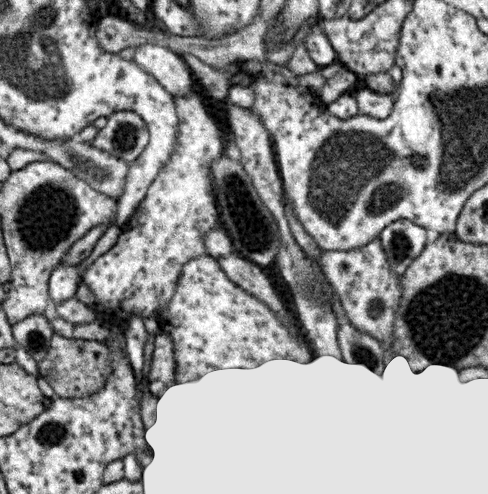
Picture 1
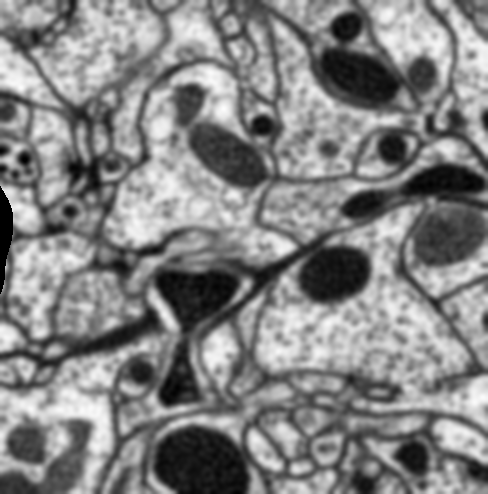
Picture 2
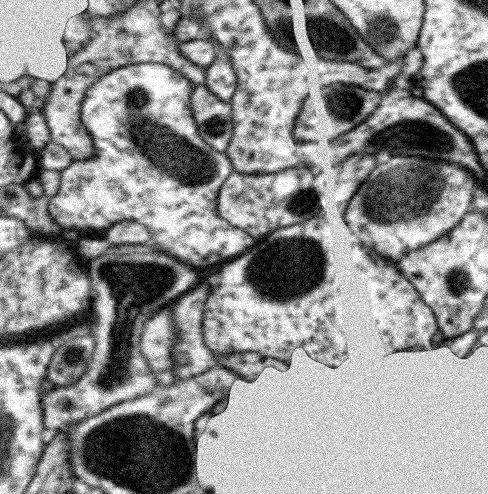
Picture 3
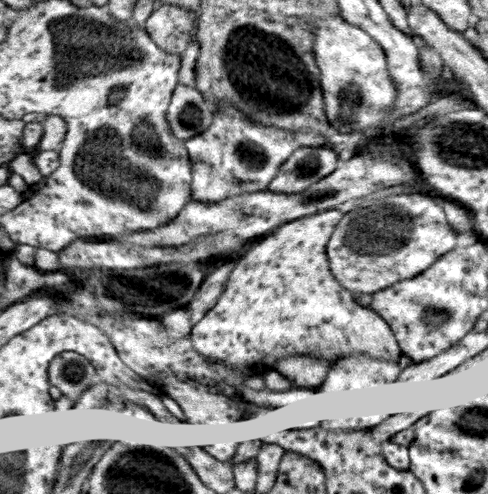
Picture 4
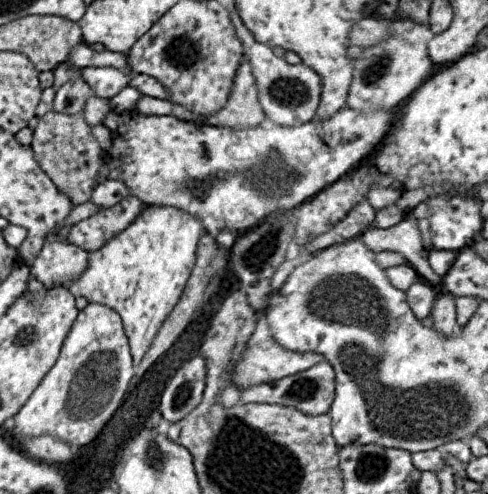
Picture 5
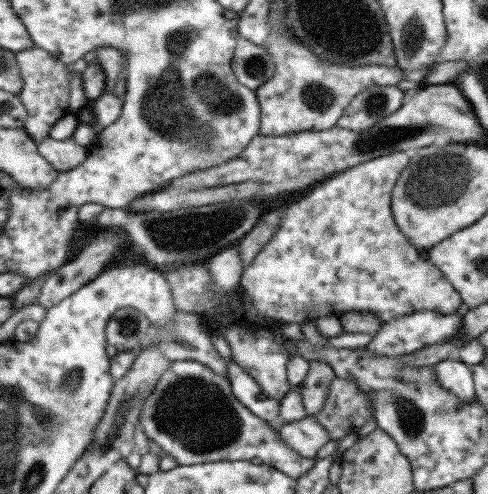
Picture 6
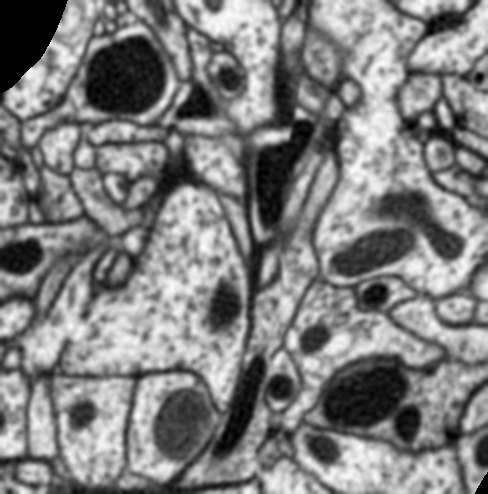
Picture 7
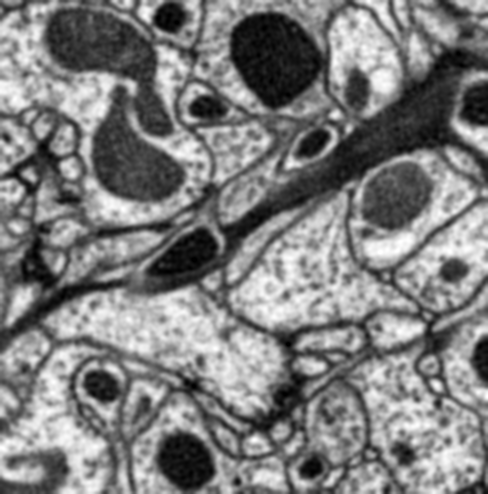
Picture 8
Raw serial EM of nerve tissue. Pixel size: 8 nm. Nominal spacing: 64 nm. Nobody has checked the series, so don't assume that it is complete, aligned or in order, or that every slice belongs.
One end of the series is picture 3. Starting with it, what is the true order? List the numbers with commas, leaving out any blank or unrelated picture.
3, 2, 7, 6, 4, 1, 8, 5

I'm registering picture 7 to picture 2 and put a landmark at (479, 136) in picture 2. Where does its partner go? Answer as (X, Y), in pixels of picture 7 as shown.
(245, 490)

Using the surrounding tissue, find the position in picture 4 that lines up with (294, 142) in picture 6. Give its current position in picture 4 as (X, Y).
(226, 205)

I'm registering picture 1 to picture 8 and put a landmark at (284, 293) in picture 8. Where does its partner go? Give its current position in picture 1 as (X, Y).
(213, 323)

